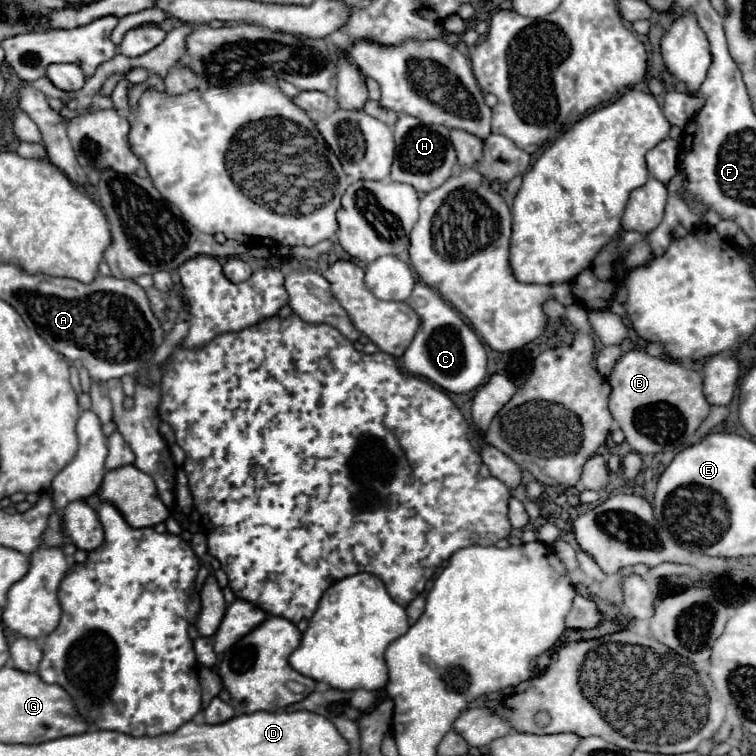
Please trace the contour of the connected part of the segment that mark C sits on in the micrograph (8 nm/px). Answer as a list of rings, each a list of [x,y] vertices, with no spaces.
[[[421,282],[413,288],[413,296],[407,304],[421,318],[421,326],[403,354],[403,368],[413,376],[431,380],[447,392],[463,394],[479,388],[487,376],[487,352],[477,334],[463,322],[461,314],[443,300],[437,290]]]

